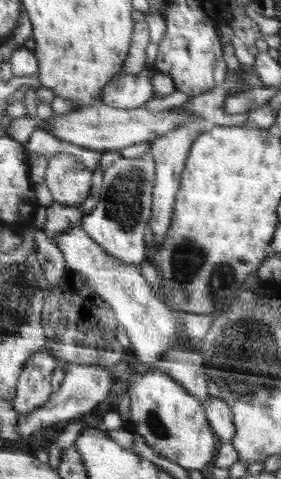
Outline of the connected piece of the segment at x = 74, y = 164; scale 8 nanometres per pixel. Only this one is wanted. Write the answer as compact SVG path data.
M56 153L47 159L48 166L45 174L45 185L49 188L53 201L65 206L81 204L90 194L90 185L94 170L82 164L82 161L70 153Z

